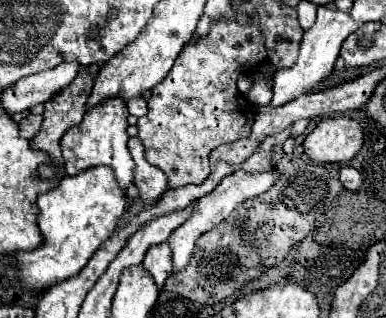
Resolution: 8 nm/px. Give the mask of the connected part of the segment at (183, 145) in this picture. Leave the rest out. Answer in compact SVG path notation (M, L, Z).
M213 20L207 36L199 38L193 44L187 44L177 56L171 72L151 88L149 112L139 118L139 140L145 148L145 160L159 170L165 172L169 190L187 186L187 184L203 184L209 176L209 152L219 144L229 144L239 138L247 138L251 134L255 109L247 99L235 99L239 96L236 81L243 72L263 64L267 58L267 50L263 48L263 38L255 24L239 26L231 20Z

